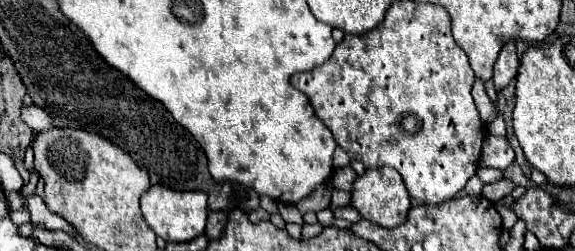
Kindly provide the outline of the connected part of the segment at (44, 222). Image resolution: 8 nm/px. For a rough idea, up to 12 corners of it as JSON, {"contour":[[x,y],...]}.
{"contour":[[41,197],[27,201],[31,221],[41,229],[75,233],[61,215],[51,213]]}

